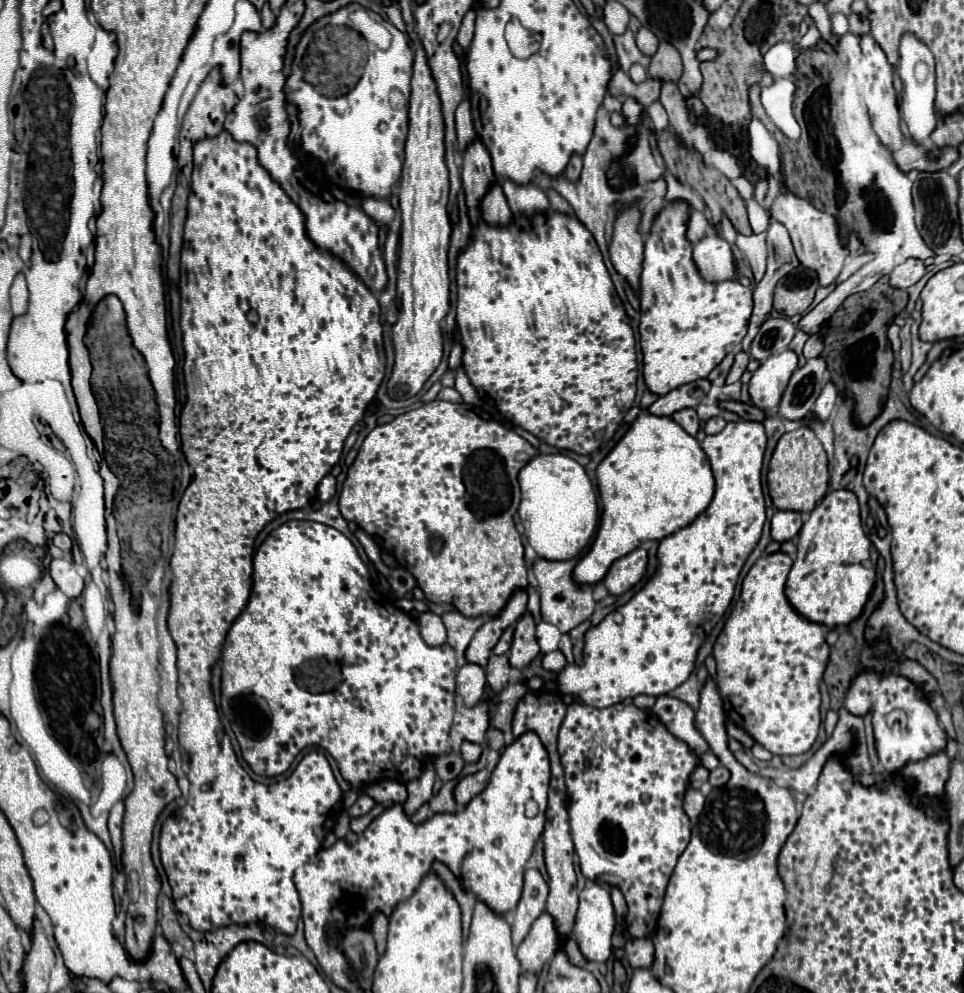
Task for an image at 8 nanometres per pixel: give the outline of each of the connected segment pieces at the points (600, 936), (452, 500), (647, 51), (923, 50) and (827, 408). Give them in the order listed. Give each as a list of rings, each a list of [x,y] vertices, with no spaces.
[[[589,883],[579,895],[579,911],[571,931],[587,961],[605,963],[609,959],[613,929],[615,913],[609,891],[599,883]]]
[[[435,399],[431,403],[421,405],[419,409],[413,409],[413,411],[407,411],[407,413],[395,417],[387,425],[377,425],[365,437],[365,441],[357,453],[355,463],[349,467],[347,479],[345,479],[339,494],[339,510],[347,521],[353,521],[355,525],[359,525],[367,535],[373,537],[373,541],[383,551],[391,553],[399,561],[399,565],[403,565],[407,571],[413,573],[413,577],[417,579],[417,585],[423,589],[423,593],[429,601],[455,603],[457,611],[461,611],[465,617],[479,617],[483,613],[497,615],[515,589],[527,587],[527,567],[525,567],[525,557],[523,557],[523,543],[521,543],[521,535],[515,529],[513,515],[517,513],[517,507],[521,501],[517,475],[535,455],[537,455],[537,449],[531,447],[529,441],[525,441],[521,435],[517,435],[512,428],[508,428],[496,419],[489,417],[489,413],[480,407]]]
[[[641,27],[641,29],[637,31],[637,35],[635,35],[635,41],[637,41],[637,47],[639,47],[639,51],[641,51],[643,55],[647,55],[647,57],[653,57],[653,55],[655,55],[659,41],[657,41],[657,37],[655,37],[649,29],[643,29],[643,27]]]
[[[903,35],[899,45],[899,79],[903,81],[901,91],[901,117],[915,143],[927,143],[937,127],[935,111],[935,61],[933,53],[913,35]]]
[[[827,383],[823,393],[819,395],[815,407],[813,407],[813,415],[815,415],[817,421],[823,423],[823,421],[829,419],[829,415],[833,411],[833,405],[835,405],[835,399],[837,399],[837,389],[835,389],[833,383]]]

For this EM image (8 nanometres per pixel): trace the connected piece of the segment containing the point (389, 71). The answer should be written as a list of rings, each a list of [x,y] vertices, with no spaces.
[[[327,15],[305,31],[295,51],[293,73],[291,77],[287,77],[287,97],[293,99],[293,103],[299,107],[303,151],[321,159],[321,163],[325,163],[327,167],[327,175],[331,175],[331,179],[341,187],[363,193],[365,197],[389,199],[395,183],[401,177],[403,165],[413,53],[407,45],[407,35],[385,21],[385,29],[393,35],[391,47],[387,51],[381,51],[375,45],[367,45],[367,63],[357,85],[345,95],[325,97],[305,81],[303,57],[315,29],[341,23],[343,21],[337,21],[337,15]]]

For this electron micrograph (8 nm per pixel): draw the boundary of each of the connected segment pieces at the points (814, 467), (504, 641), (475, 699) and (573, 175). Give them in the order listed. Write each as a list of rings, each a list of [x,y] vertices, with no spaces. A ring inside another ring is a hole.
[[[801,425],[799,429],[789,431],[779,439],[769,463],[767,481],[769,481],[769,495],[773,499],[773,505],[783,511],[789,509],[789,511],[809,513],[815,509],[817,501],[825,497],[829,485],[827,453],[821,441],[807,425]]]
[[[509,627],[509,629],[501,635],[501,639],[497,641],[497,645],[495,645],[495,649],[493,649],[493,655],[505,655],[505,653],[509,651],[509,647],[511,647],[511,637],[513,637],[513,627]]]
[[[467,663],[457,673],[457,695],[467,703],[475,705],[481,701],[485,693],[485,669],[477,663]]]
[[[573,155],[567,163],[567,169],[565,169],[565,175],[567,179],[571,181],[577,181],[579,179],[579,173],[581,173],[581,157],[579,155]]]

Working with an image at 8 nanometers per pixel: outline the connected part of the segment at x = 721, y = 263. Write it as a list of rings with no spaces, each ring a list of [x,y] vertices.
[[[709,233],[693,247],[693,261],[705,281],[721,283],[735,277],[731,245],[721,235]]]

